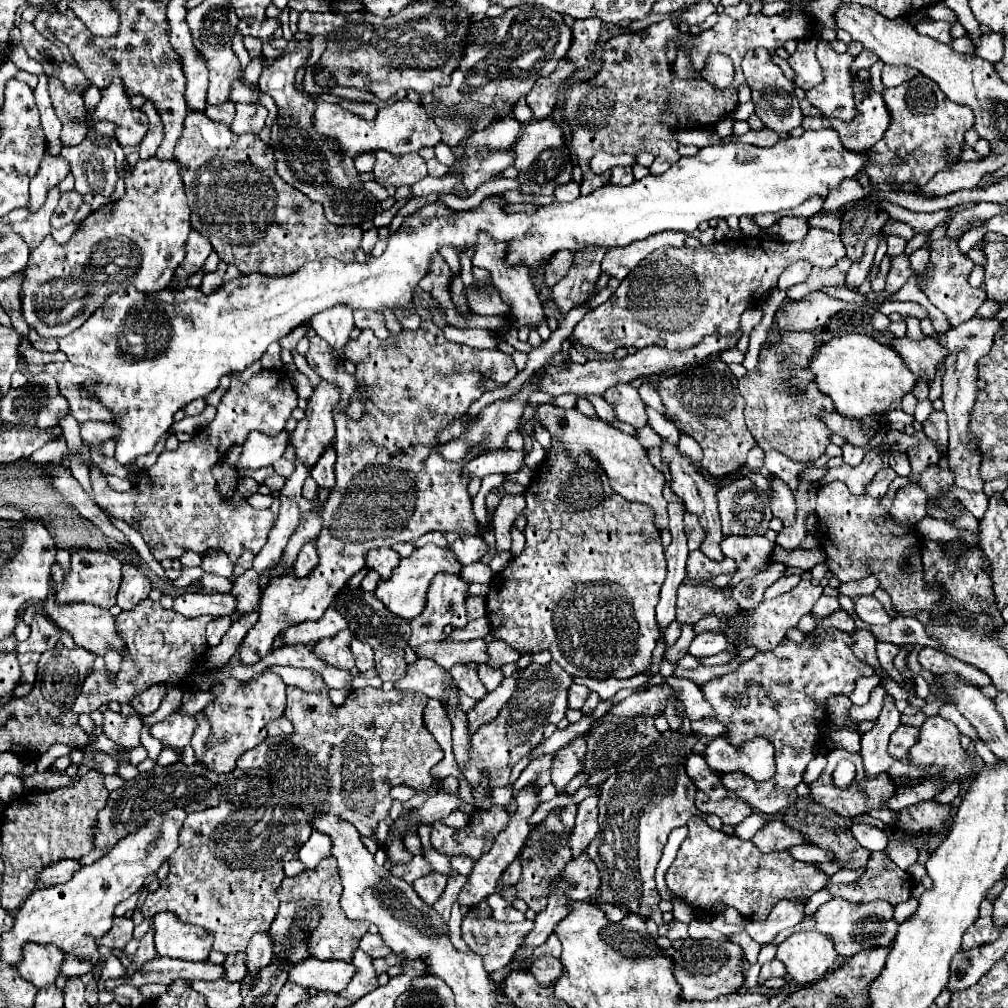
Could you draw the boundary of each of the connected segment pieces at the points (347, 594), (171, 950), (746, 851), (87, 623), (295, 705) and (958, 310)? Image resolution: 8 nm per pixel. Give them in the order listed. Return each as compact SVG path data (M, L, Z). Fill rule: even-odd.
M345 585L339 591L339 597L333 601L333 605L337 607L337 611L341 611L341 617L347 619L349 629L353 631L353 635L365 643L371 645L371 649L375 651L375 669L377 675L383 681L391 681L395 683L397 679L401 679L405 675L405 659L403 659L403 651L407 647L407 637L411 635L411 627L409 621L405 619L397 619L397 615L389 615L389 611L385 611L383 603L375 599L373 593L363 591L361 587L357 589L349 589L349 585Z
M157 913L153 927L157 955L183 961L205 961L209 957L213 935L203 927L179 923L173 913Z
M693 815L687 827L689 835L681 843L665 881L675 895L695 907L697 917L711 917L715 905L723 903L725 907L735 907L749 921L765 921L781 899L809 899L829 881L823 871L793 859L787 851L765 855L751 841L711 829L699 815Z
M51 581L49 583L49 595L45 597L45 605L43 605L43 611L59 625L63 627L65 631L71 633L73 641L77 647L83 647L91 653L97 653L97 655L105 655L107 649L117 649L123 653L123 641L119 639L117 631L115 631L115 621L113 621L113 615L103 609L103 607L97 607L97 605L91 605L91 603L65 603L65 605L59 605L55 601L55 595L57 595L57 587L55 583Z
M365 687L351 691L347 701L341 707L335 707L327 693L305 693L301 689L287 689L287 707L285 717L293 723L295 733L289 739L267 737L265 743L253 751L245 751L237 759L239 769L265 769L273 793L295 807L301 807L305 813L329 811L341 819L353 823L361 835L369 835L379 821L387 819L391 797L389 791L395 785L409 785L417 791L427 791L435 785L431 777L431 767L443 759L443 749L437 745L433 735L423 723L423 711L427 697L423 695L401 695L401 693L383 693L375 687Z
M939 239L931 243L931 263L935 265L935 269L931 271L931 279L925 283L923 293L929 297L929 301L941 309L951 325L961 325L967 319L975 317L977 307L987 299L983 287L971 287L967 283L967 277L971 273L971 259L967 259L963 253L959 253L957 249L957 241L947 241L947 239Z

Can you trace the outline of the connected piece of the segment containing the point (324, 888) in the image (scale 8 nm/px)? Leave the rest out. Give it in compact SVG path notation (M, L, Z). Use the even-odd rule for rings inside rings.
M327 857L319 863L317 869L313 871L303 871L295 877L283 879L281 887L277 889L277 895L281 899L279 911L275 921L271 923L269 929L269 937L273 939L273 945L285 941L285 937L295 929L299 929L295 925L295 915L299 915L303 909L311 909L315 907L319 911L319 925L307 933L307 951L311 957L317 959L341 959L351 963L353 961L353 953L357 949L359 939L369 931L369 923L361 923L361 921L351 921L347 919L347 915L341 911L339 905L339 897L341 897L341 881L339 881L339 869L337 869L337 859Z

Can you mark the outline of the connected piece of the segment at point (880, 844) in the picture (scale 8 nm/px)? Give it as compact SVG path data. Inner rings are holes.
M853 823L851 831L853 831L853 837L855 837L865 849L869 849L869 851L885 851L885 847L887 847L887 843L889 843L887 835L885 835L881 829L873 827L873 825Z

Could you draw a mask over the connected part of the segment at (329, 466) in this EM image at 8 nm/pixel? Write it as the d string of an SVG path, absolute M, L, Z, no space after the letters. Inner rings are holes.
M331 445L331 447L327 447L327 451L321 453L321 459L311 467L311 477L317 481L319 487L333 487L335 485L335 473L333 473L335 459L337 459L337 455Z

